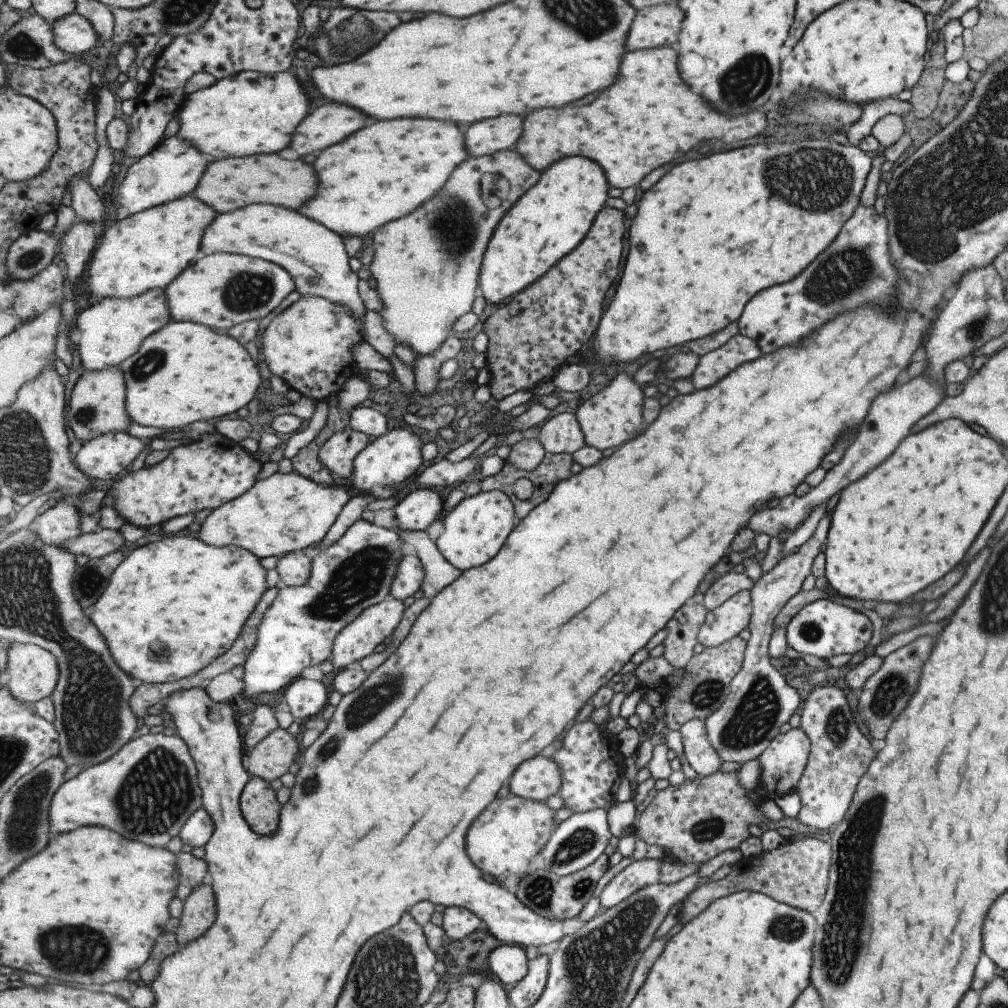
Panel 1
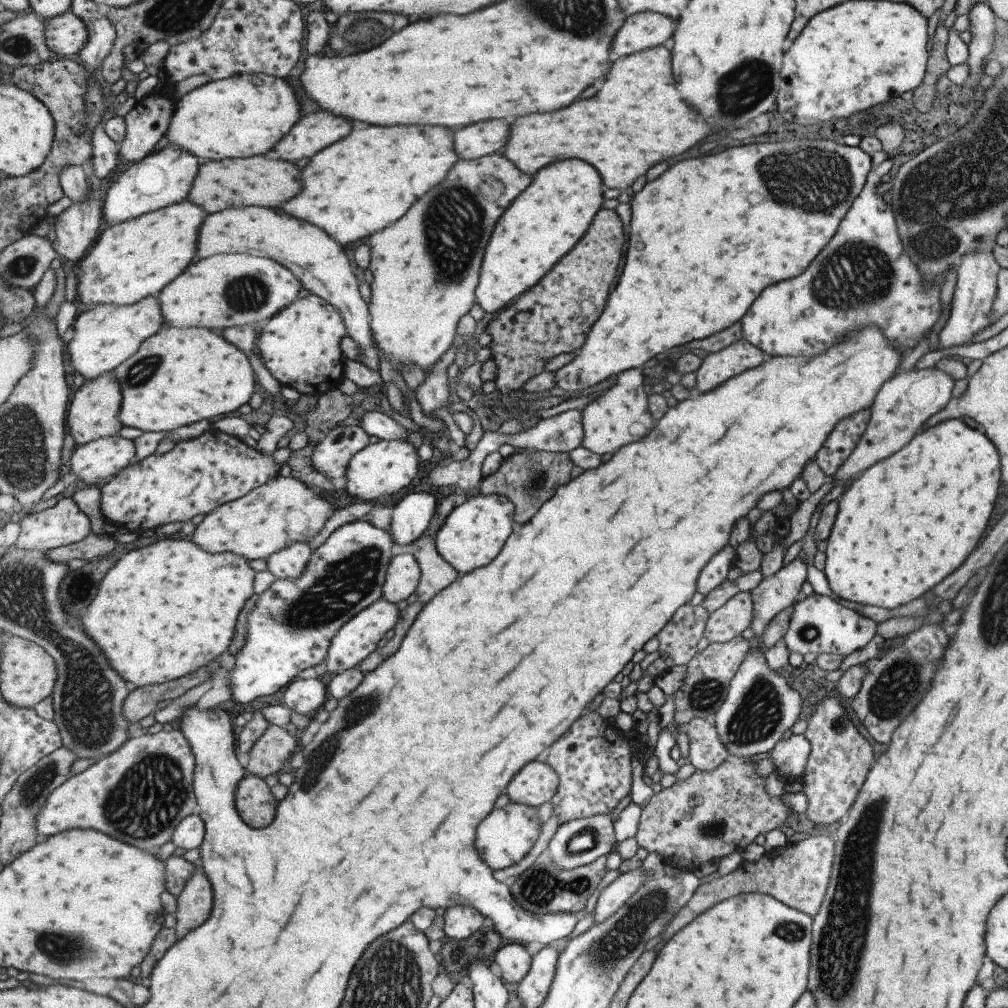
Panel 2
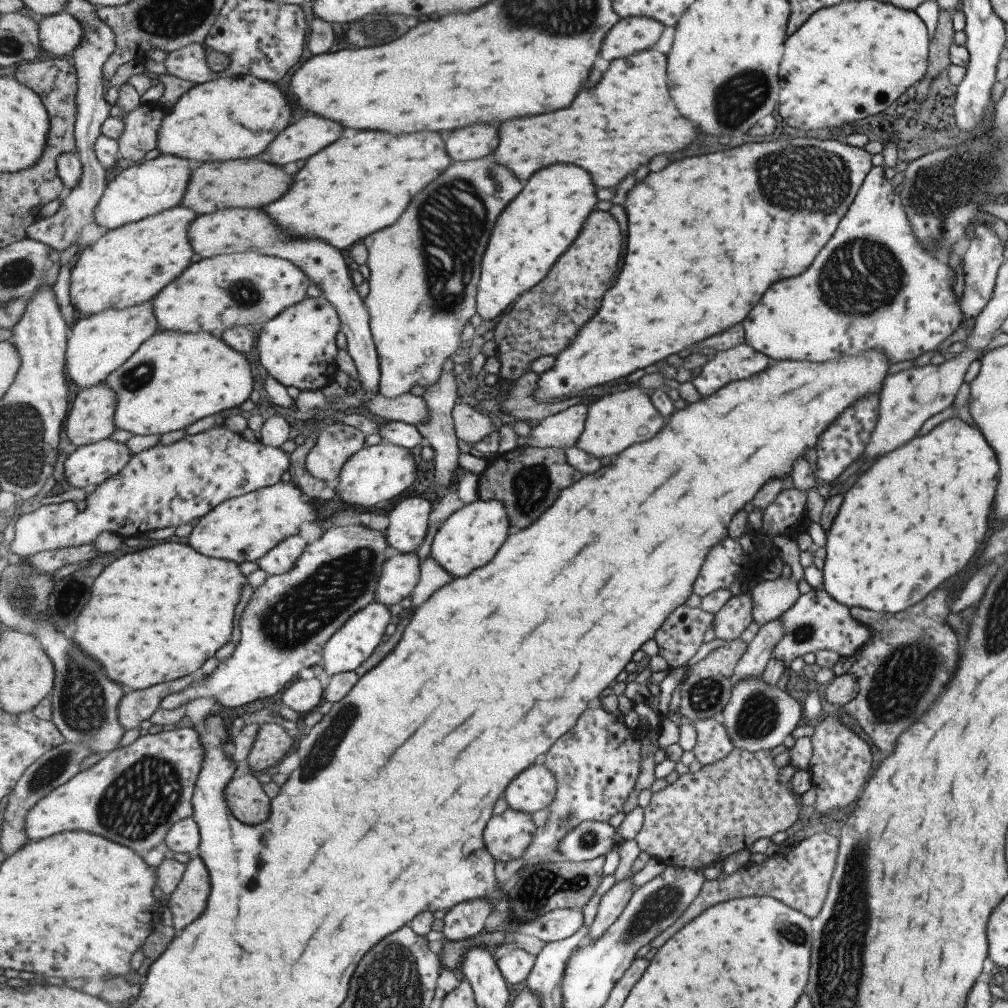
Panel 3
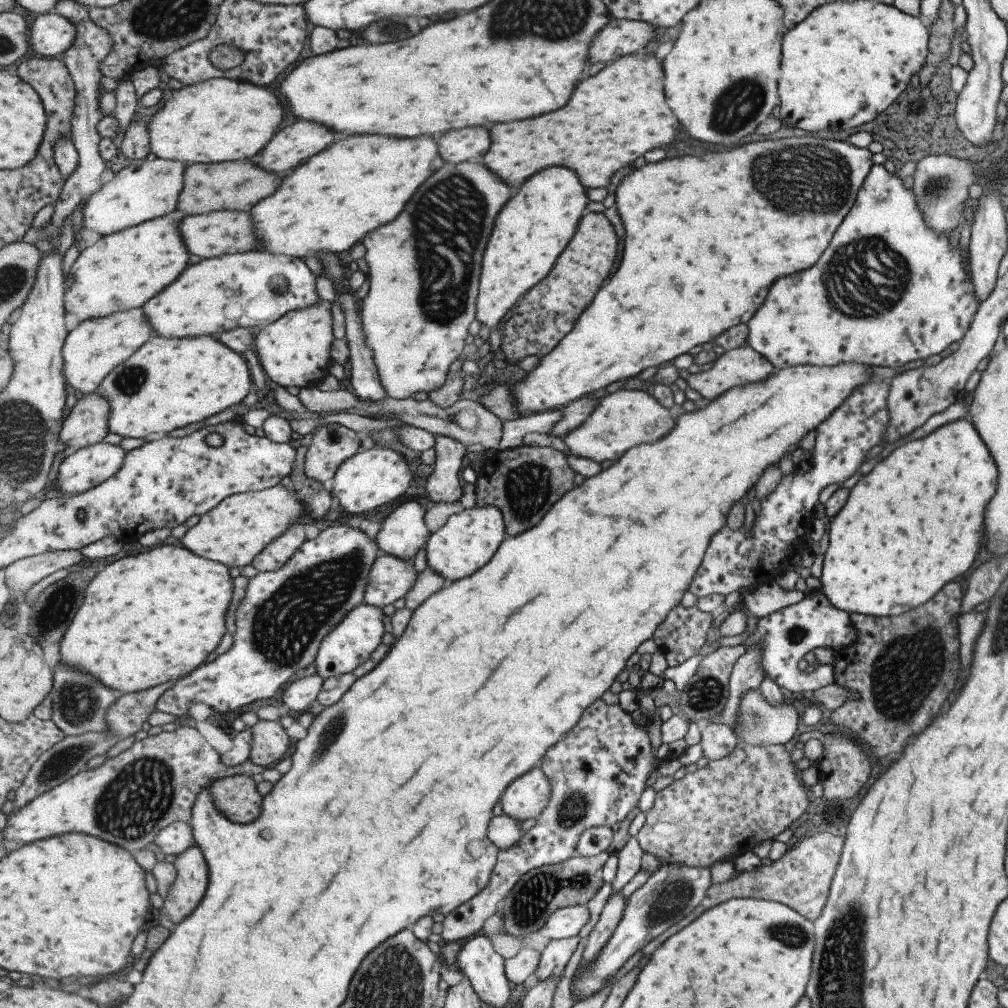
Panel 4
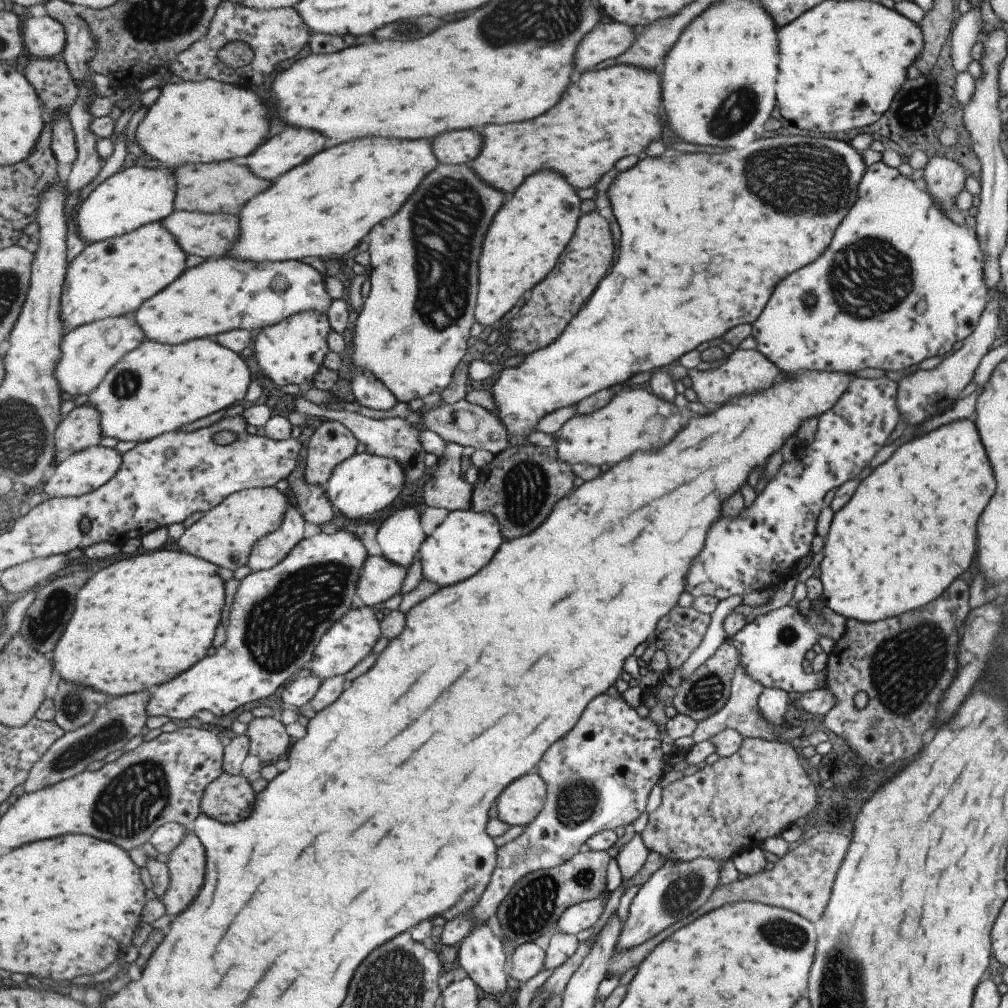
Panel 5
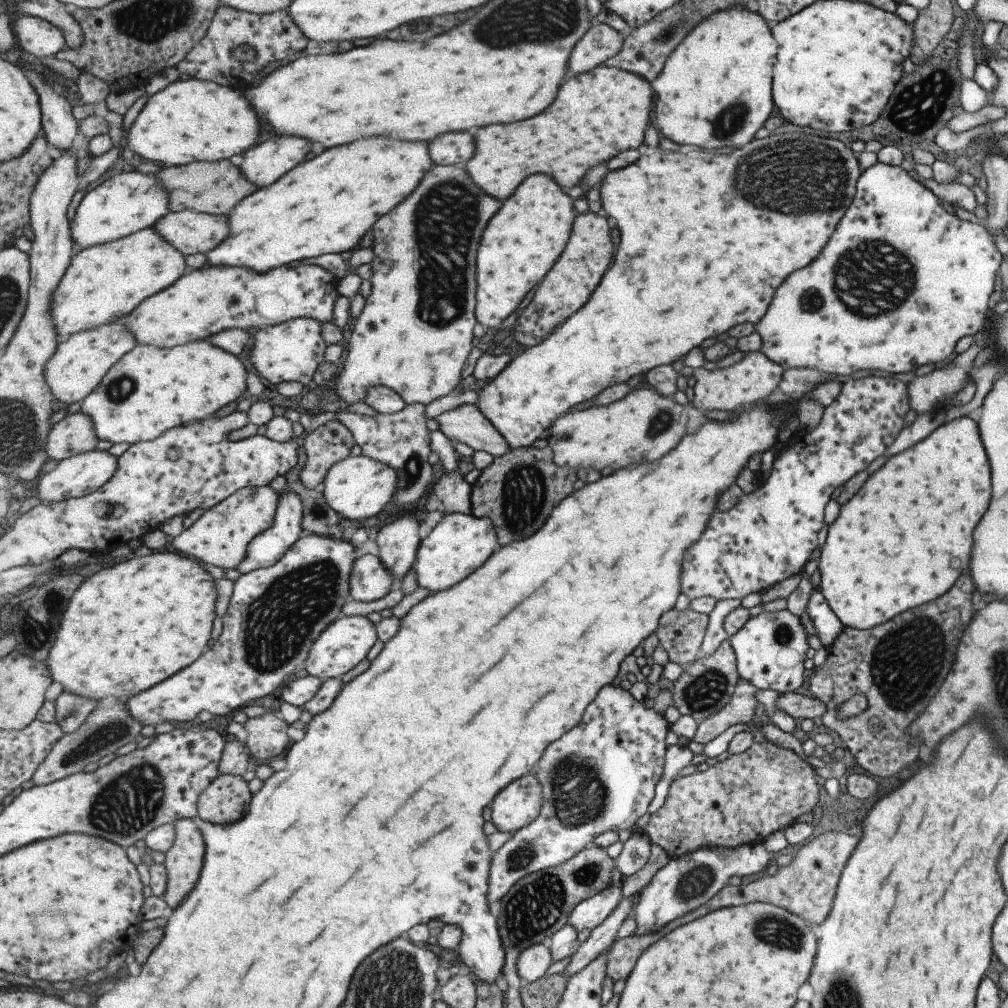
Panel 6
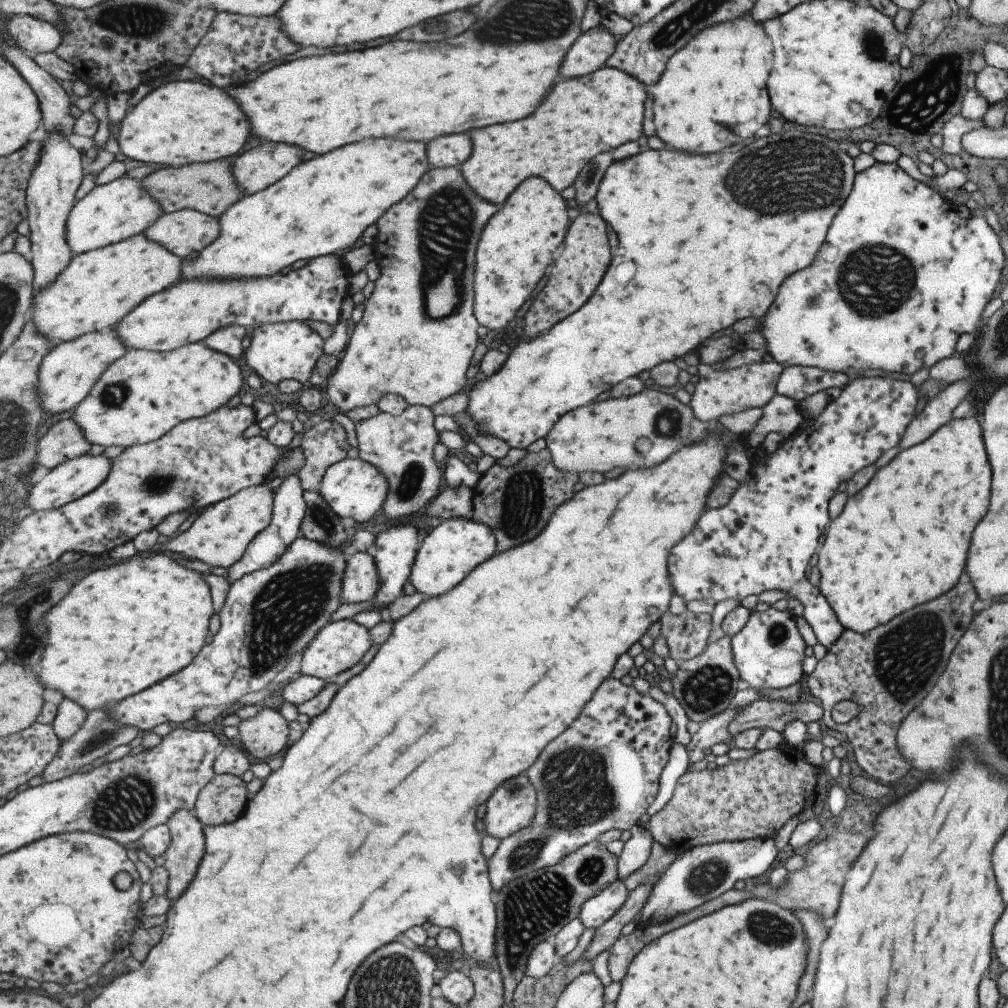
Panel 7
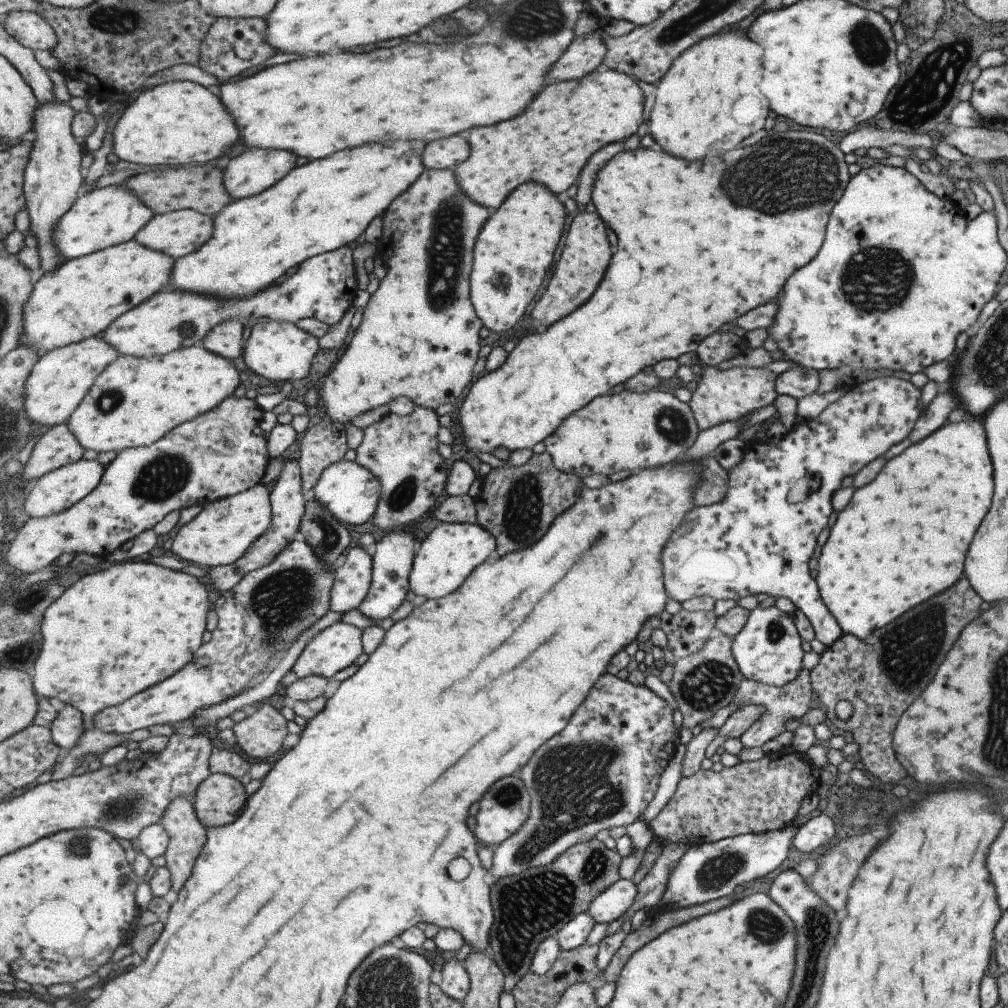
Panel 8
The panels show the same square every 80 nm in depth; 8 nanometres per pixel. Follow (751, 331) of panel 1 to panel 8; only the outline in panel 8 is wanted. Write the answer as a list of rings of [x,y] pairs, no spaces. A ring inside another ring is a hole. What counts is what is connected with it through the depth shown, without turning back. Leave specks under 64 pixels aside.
[[[880,163],[861,169],[849,179],[841,198],[834,204],[826,222],[825,236],[817,254],[800,269],[792,272],[783,283],[780,297],[777,297],[779,309],[776,310],[771,324],[766,328],[768,338],[771,338],[781,352],[780,362],[785,365],[799,365],[813,370],[833,370],[840,366],[850,366],[852,369],[887,368],[893,372],[922,372],[929,365],[949,358],[953,352],[955,338],[959,332],[970,332],[981,308],[994,298],[999,289],[999,276],[1005,270],[1007,256],[997,241],[995,215],[982,211],[972,220],[964,217],[964,213],[948,196],[938,198],[927,191],[915,176],[900,167],[890,167]]]

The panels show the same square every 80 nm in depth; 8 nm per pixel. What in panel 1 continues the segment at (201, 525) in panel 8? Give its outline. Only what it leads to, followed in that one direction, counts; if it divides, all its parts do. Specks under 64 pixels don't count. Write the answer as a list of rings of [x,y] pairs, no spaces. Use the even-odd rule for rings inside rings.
[[[295,470],[286,474],[277,471],[261,479],[239,498],[212,510],[202,523],[199,538],[216,547],[243,547],[259,558],[305,550],[327,536],[355,495],[352,486],[329,486]]]

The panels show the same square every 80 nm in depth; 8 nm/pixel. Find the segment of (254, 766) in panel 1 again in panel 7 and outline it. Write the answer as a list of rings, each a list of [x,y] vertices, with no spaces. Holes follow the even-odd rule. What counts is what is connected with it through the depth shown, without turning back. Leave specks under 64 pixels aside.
[[[263,708],[239,726],[242,746],[255,758],[265,761],[288,748],[289,722],[281,711]]]

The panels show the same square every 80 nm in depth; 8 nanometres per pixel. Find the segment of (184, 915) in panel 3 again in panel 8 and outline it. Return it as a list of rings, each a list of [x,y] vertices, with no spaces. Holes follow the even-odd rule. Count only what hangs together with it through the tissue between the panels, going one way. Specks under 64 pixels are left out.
[[[179,797],[170,804],[170,808],[164,815],[161,824],[170,834],[170,846],[165,854],[165,866],[169,868],[172,874],[172,890],[179,892],[185,886],[185,882],[191,878],[191,874],[193,874],[195,862],[197,862],[203,846],[207,844],[209,830],[199,820],[194,803],[185,797]]]

